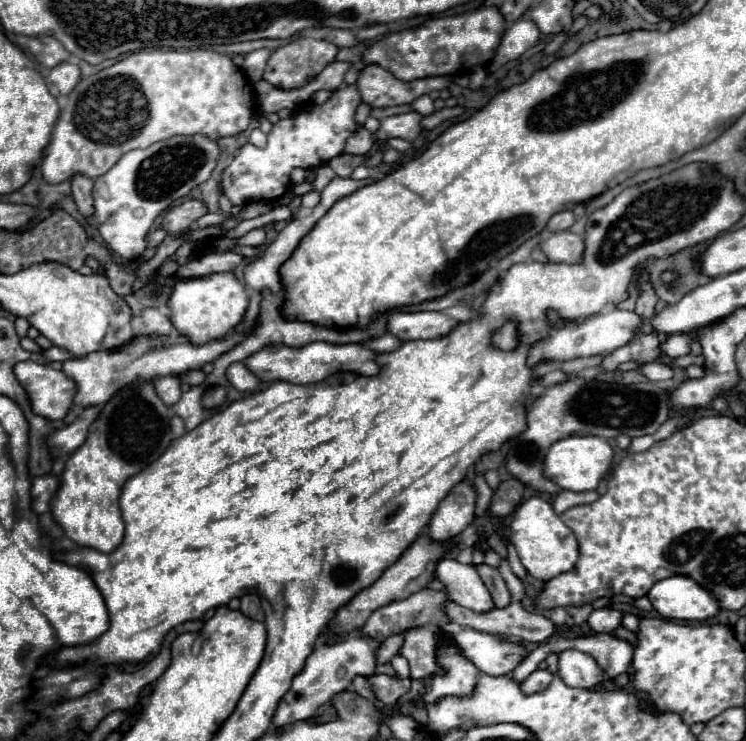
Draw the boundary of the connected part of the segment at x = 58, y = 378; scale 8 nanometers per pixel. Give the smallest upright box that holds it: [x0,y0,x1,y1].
[15,361,77,419]

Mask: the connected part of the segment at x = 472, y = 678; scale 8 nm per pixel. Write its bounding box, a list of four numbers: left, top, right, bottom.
[411,645,481,725]

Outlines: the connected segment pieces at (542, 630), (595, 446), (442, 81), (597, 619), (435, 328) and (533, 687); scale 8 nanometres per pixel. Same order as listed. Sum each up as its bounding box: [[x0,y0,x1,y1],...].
[[445,559,555,643],[543,435,613,491],[357,65,451,107],[589,609,621,633],[387,311,457,341],[521,669,553,695]]

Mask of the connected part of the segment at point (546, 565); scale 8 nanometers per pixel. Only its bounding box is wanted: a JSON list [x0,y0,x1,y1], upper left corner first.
[509,497,579,583]

